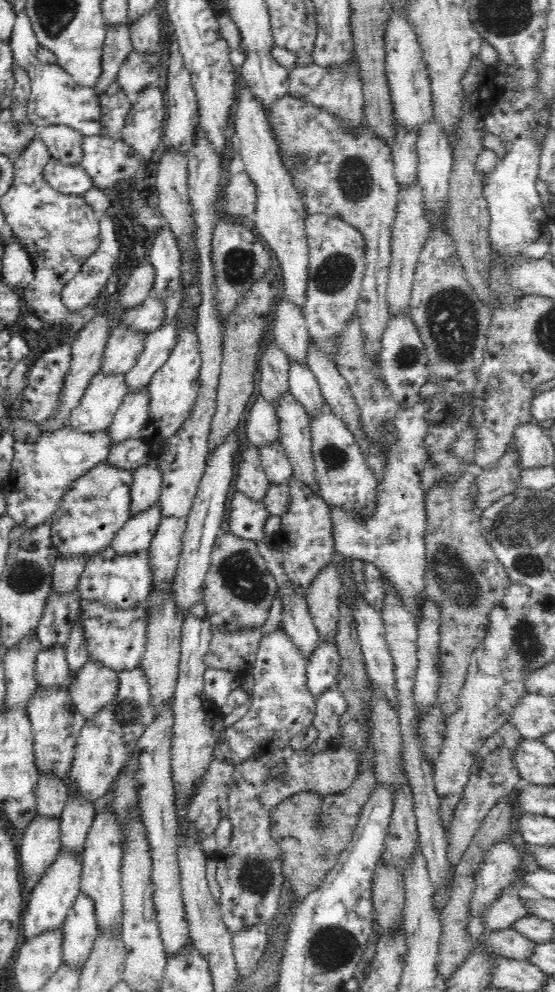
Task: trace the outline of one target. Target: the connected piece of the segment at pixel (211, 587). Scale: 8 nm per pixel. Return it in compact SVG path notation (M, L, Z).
M232 531L218 536L211 552L211 565L203 584L202 598L212 629L230 628L232 624L239 628L260 628L265 624L276 597L277 582L268 572L257 544L234 535Z

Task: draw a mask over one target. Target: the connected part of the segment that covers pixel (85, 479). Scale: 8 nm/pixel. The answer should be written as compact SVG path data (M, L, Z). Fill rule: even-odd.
M107 462L97 464L88 474L73 482L58 510L48 523L58 557L94 556L111 546L116 533L130 520L132 470L122 470Z

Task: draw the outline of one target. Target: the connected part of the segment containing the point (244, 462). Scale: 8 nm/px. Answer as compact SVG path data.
M248 442L246 448L240 449L237 454L236 487L256 501L262 501L268 490L270 479L261 465L259 448Z

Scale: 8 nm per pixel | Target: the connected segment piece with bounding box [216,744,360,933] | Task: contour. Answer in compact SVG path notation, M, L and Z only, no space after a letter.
M288 744L274 753L251 755L235 768L230 783L231 791L227 798L229 802L227 816L233 826L233 835L231 843L217 857L216 868L216 878L222 896L219 905L221 915L231 933L255 924L268 924L273 919L274 913L278 911L281 890L287 886L282 870L281 854L270 834L270 811L285 798L302 791L312 791L322 796L328 796L348 790L359 774L359 758L356 750L349 748L310 753L306 747L295 750Z

